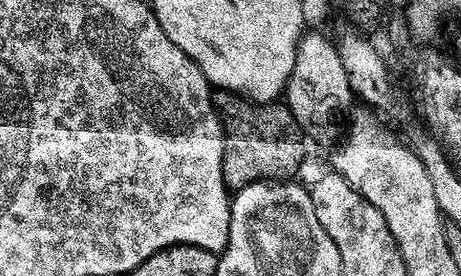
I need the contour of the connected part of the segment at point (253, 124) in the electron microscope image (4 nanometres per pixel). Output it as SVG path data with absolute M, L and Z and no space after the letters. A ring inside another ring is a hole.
M220 90L214 103L224 125L224 182L239 190L257 182L288 182L304 164L306 137L284 102L255 103L235 92Z

